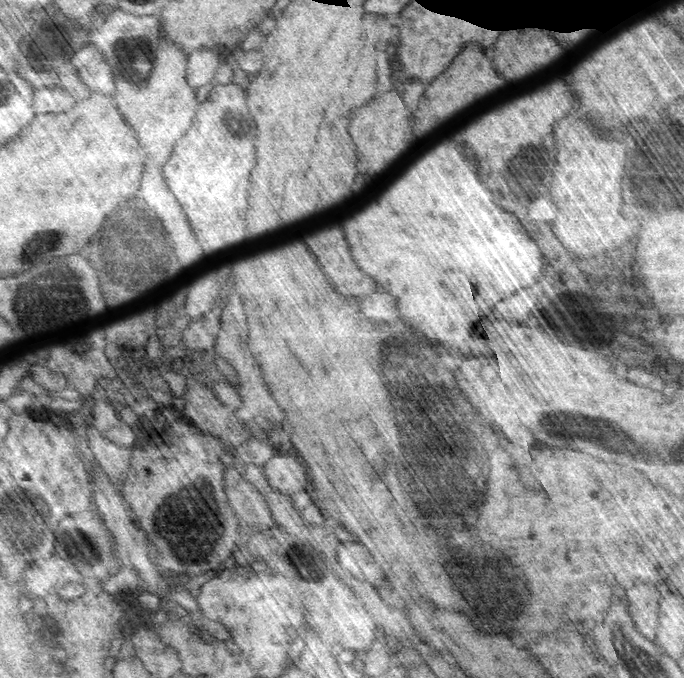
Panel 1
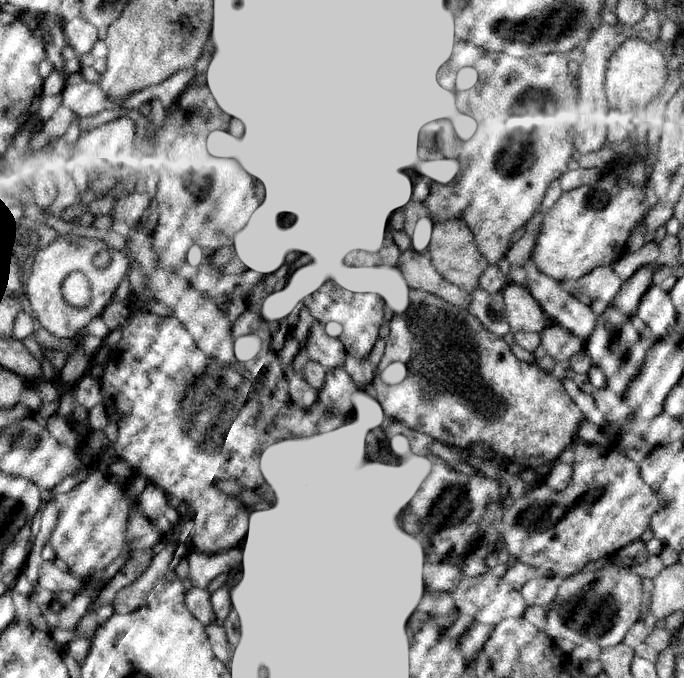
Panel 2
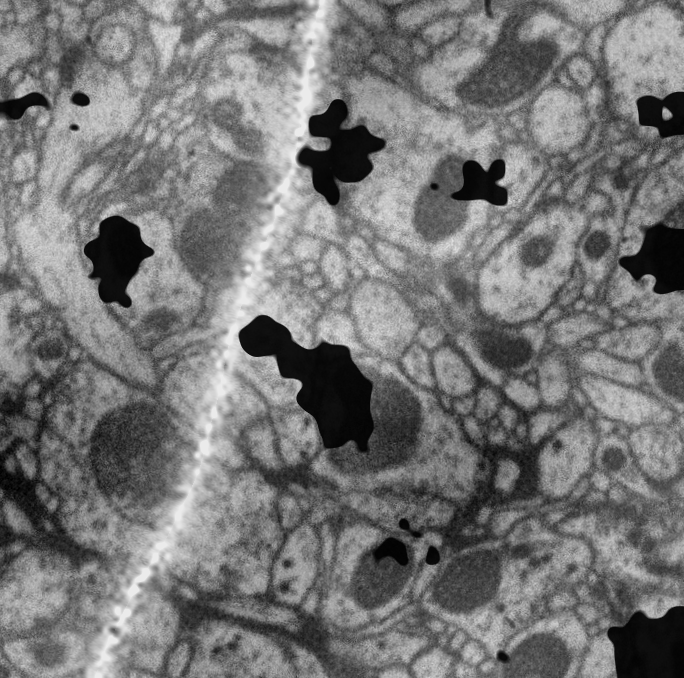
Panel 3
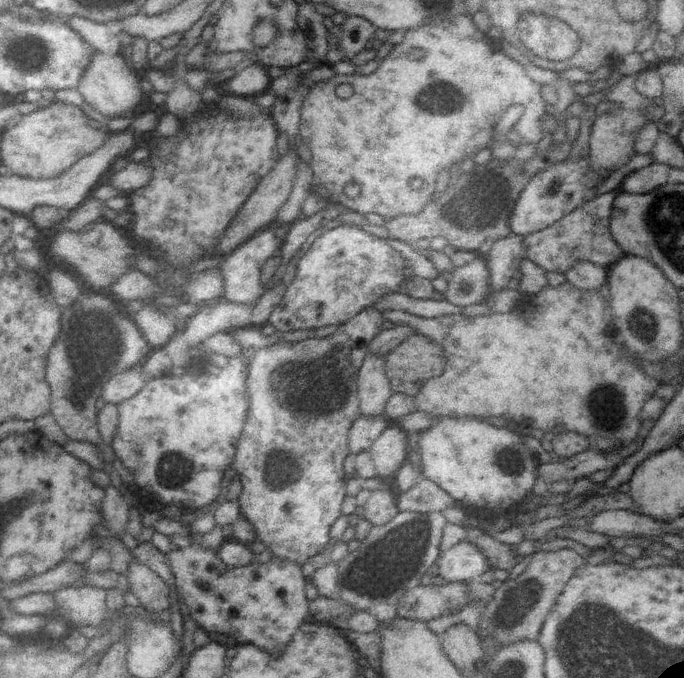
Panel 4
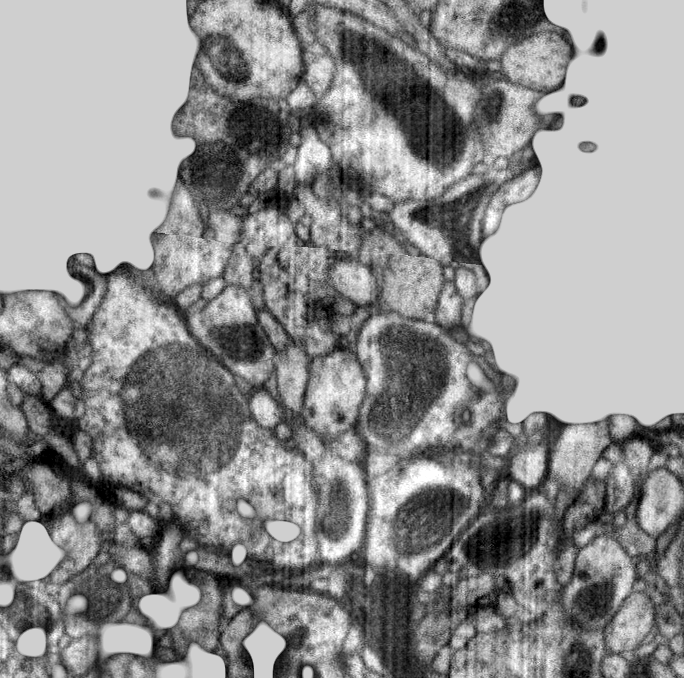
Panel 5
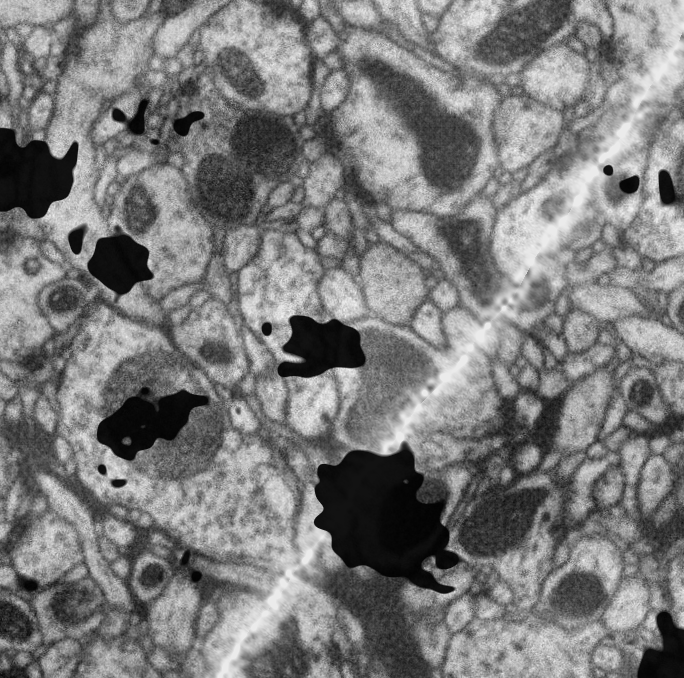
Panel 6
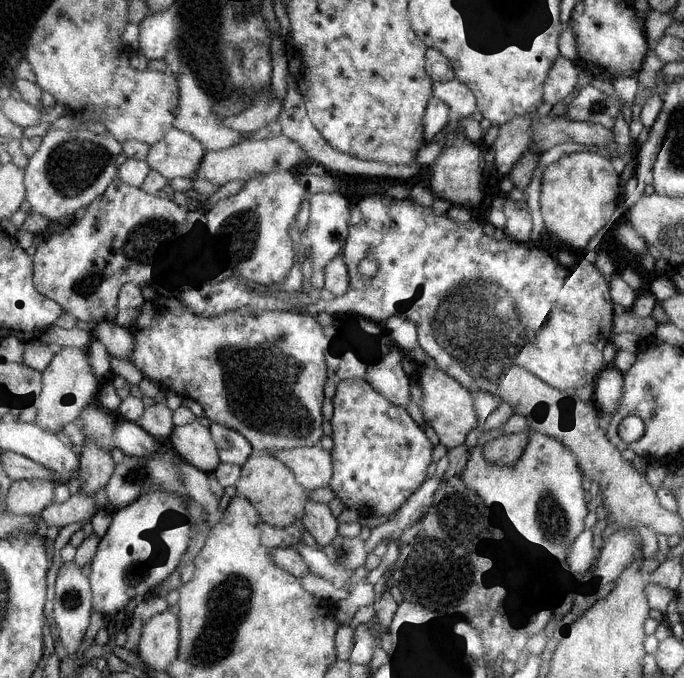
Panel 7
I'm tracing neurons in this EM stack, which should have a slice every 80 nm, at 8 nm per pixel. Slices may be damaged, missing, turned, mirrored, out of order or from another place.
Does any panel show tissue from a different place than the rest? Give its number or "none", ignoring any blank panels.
1

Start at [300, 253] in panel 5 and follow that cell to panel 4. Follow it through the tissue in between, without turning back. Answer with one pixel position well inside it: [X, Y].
[346, 270]

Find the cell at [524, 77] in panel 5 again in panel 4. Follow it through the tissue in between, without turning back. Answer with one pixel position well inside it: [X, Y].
[663, 487]

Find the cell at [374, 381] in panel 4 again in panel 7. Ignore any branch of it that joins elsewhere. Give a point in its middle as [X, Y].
[310, 466]

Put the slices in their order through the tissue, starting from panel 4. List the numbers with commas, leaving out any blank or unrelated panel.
4, 2, 7, 3, 6, 5

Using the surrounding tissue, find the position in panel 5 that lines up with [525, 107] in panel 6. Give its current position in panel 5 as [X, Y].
[516, 94]

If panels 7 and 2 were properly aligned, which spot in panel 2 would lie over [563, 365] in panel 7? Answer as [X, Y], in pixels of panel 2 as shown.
[154, 333]

